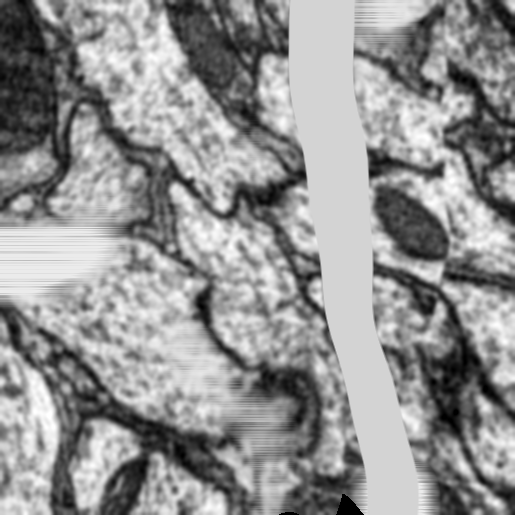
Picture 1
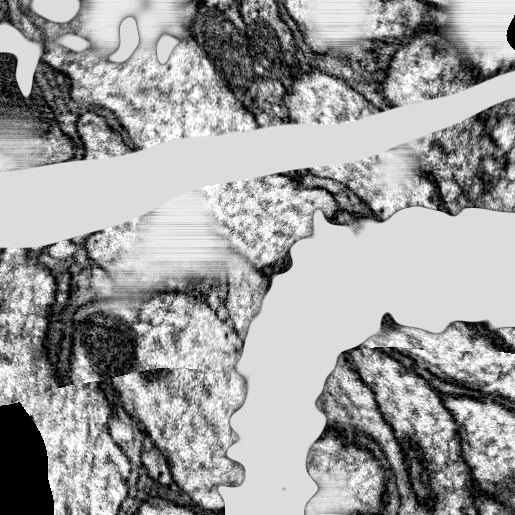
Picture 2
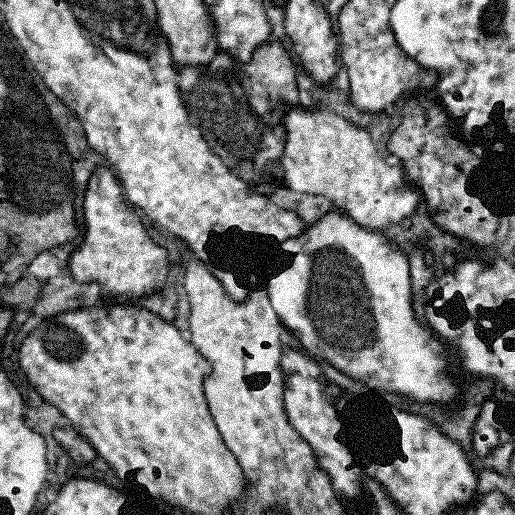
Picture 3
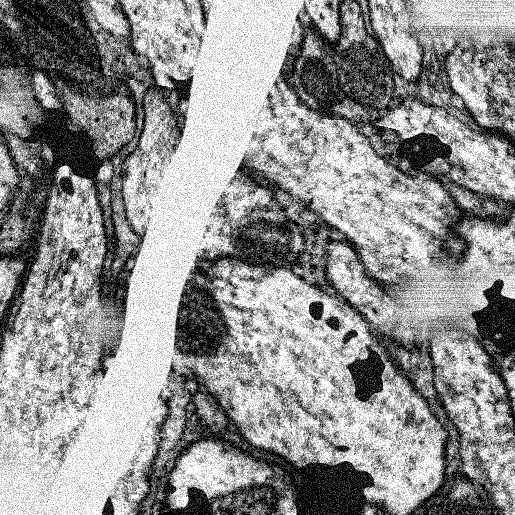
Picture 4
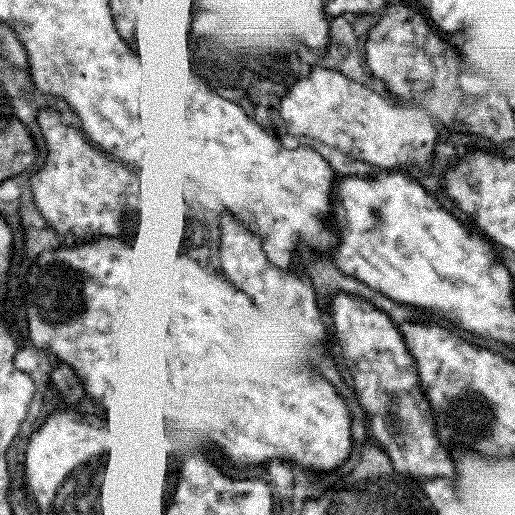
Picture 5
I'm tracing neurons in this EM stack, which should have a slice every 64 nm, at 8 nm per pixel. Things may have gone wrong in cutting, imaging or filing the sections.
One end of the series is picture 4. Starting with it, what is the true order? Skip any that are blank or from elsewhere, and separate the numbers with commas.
4, 5, 2, 1, 3

